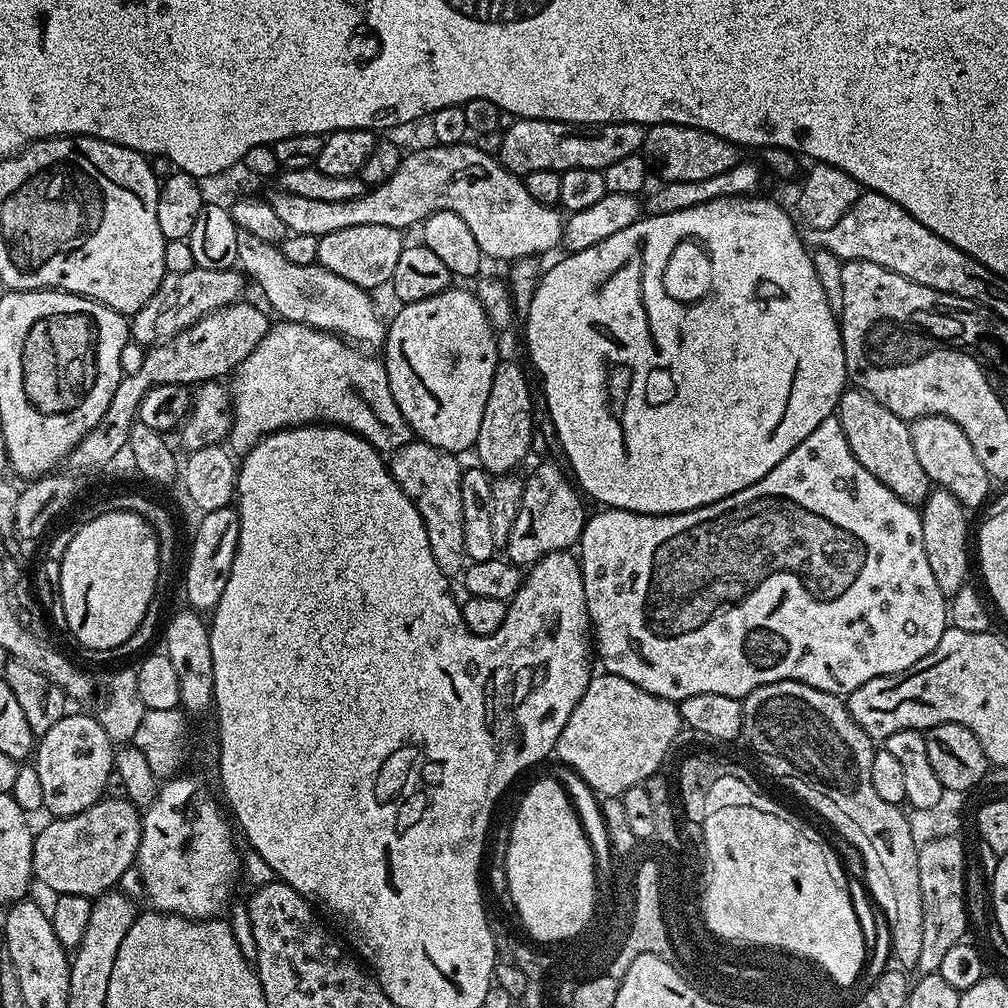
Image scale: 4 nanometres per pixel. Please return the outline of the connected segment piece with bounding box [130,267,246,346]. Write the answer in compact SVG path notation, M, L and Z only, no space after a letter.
M191 268L186 274L169 272L162 278L158 290L138 310L130 320L130 336L143 346L160 344L164 340L174 338L182 330L194 326L206 314L228 304L237 303L244 292L246 280L239 271L227 268L226 270L206 270L205 268Z

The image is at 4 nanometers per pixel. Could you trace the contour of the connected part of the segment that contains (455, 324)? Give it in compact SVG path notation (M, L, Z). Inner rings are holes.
M450 286L445 292L434 294L430 298L422 298L418 302L410 302L403 305L399 310L400 313L393 318L392 324L387 325L386 335L382 345L382 359L384 369L386 370L386 378L390 382L390 394L394 394L394 402L398 402L398 410L402 410L402 418L406 418L406 422L412 427L412 434L415 439L423 440L425 444L440 449L441 452L450 452L453 454L461 454L475 445L478 438L479 427L482 423L482 416L485 413L486 400L489 397L490 386L494 379L496 365L502 360L502 354L496 349L497 333L492 327L492 323L486 318L486 314L482 310L482 306L478 302L475 291L464 288L456 288Z

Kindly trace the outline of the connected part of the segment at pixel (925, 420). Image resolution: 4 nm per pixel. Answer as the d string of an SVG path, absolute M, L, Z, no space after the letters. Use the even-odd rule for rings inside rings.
M923 416L911 421L910 438L914 438L914 451L918 453L922 470L926 470L935 487L954 494L954 498L958 498L958 502L968 510L978 507L987 498L988 471L982 462L978 462L978 454L974 454L974 446L970 446L970 438L966 438L958 422L950 422L950 418L941 416Z

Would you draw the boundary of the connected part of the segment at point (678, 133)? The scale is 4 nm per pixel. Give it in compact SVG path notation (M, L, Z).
M681 124L651 125L644 137L643 151L651 167L660 171L659 179L664 182L698 182L702 178L714 178L714 174L722 174L742 160L741 149L726 138Z

